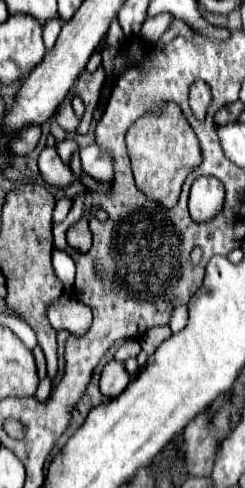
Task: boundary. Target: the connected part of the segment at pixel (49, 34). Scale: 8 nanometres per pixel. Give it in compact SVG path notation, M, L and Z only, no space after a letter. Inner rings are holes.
M58 19L58 21L50 21L50 23L46 23L42 29L44 29L44 45L46 45L46 49L52 49L54 47L54 43L56 43L56 37L58 37L58 33L60 33L60 25L62 21Z

